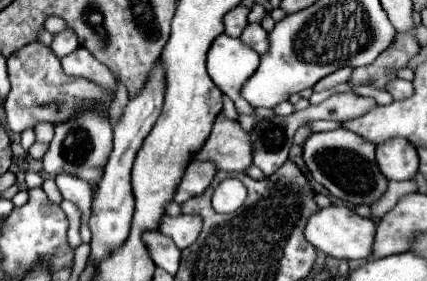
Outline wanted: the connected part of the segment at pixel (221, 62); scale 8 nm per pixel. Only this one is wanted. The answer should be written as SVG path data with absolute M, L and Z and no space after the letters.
M219 34L207 56L207 70L215 86L231 96L239 114L253 114L251 104L241 96L243 84L259 68L259 54L253 48L247 48L239 38Z

